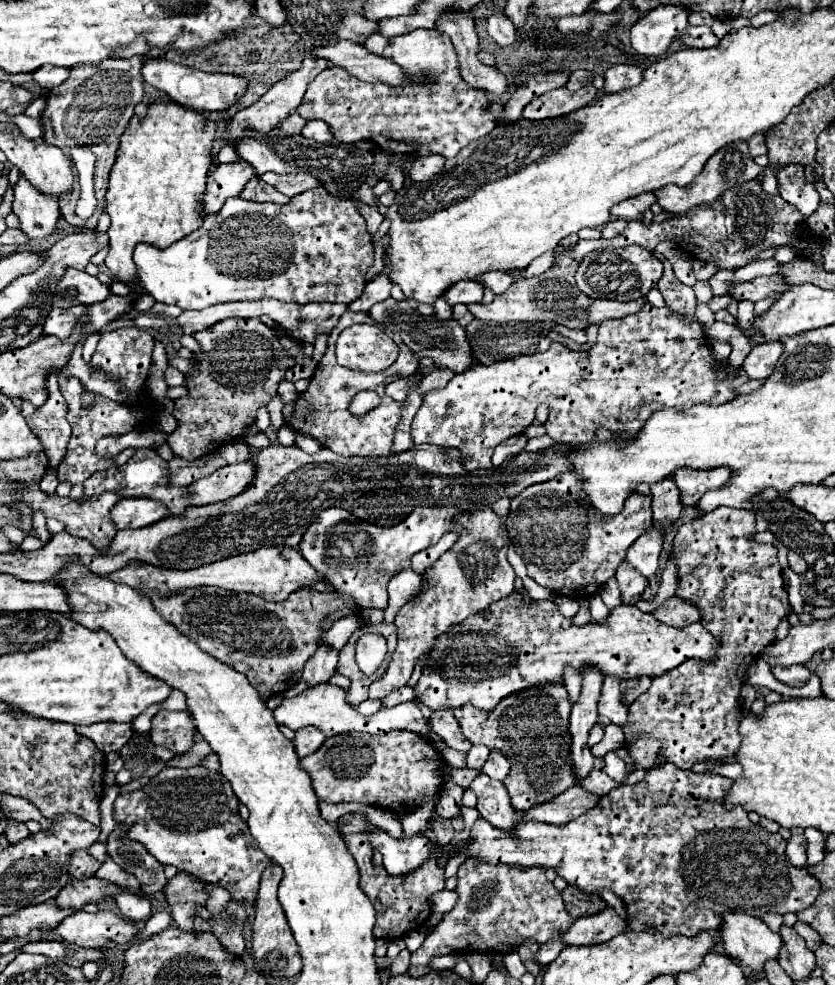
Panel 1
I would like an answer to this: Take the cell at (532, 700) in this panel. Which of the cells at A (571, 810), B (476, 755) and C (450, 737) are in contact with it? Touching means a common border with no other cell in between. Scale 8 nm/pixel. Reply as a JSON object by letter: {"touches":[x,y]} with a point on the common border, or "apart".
{"A":{"touches":[550,799]},"B":{"touches":[483,745]},"C":{"touches":[461,728]}}

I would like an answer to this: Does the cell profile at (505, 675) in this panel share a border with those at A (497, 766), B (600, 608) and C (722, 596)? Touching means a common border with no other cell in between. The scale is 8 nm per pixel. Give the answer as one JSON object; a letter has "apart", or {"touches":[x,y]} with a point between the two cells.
{"A":"apart","B":{"touches":[603,620]},"C":{"touches":[714,636]}}

